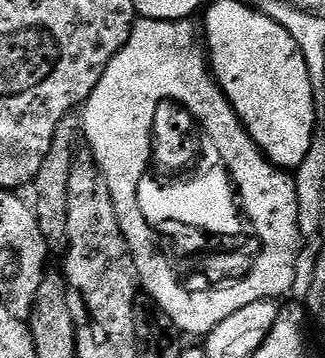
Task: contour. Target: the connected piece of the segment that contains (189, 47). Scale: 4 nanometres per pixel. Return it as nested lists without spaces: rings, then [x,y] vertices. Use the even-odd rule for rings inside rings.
[[[135,19],[134,29],[128,38],[128,42],[108,62],[108,70],[104,70],[104,78],[92,90],[92,94],[86,98],[81,109],[82,131],[85,143],[90,143],[89,151],[98,163],[98,168],[104,174],[108,182],[108,190],[112,194],[112,202],[116,206],[116,218],[120,218],[120,230],[130,247],[132,258],[136,262],[138,279],[145,295],[156,298],[156,302],[176,322],[176,326],[183,334],[190,332],[198,338],[205,337],[217,324],[224,322],[228,314],[236,314],[236,310],[244,310],[244,306],[252,306],[252,302],[261,300],[274,300],[291,291],[293,286],[294,267],[297,264],[302,235],[298,229],[298,199],[296,198],[296,186],[294,177],[289,171],[283,170],[270,163],[266,155],[258,148],[258,143],[246,133],[245,126],[240,122],[236,110],[230,105],[221,85],[212,75],[212,67],[208,59],[207,49],[204,47],[203,37],[190,25],[189,19],[184,20],[143,20]],[[166,96],[182,98],[184,104],[188,104],[202,122],[208,128],[208,140],[210,150],[202,144],[206,152],[210,152],[212,160],[218,164],[216,156],[226,158],[226,168],[236,176],[240,198],[234,198],[238,210],[234,210],[234,216],[242,226],[256,234],[256,238],[262,238],[260,244],[260,260],[256,262],[254,276],[248,278],[242,286],[234,286],[234,290],[210,290],[206,285],[197,285],[195,288],[178,288],[168,264],[164,258],[156,252],[154,236],[160,232],[152,232],[148,228],[150,218],[146,216],[142,202],[140,202],[140,188],[146,178],[158,176],[160,172],[170,170],[174,164],[164,164],[158,158],[156,150],[156,120],[158,112],[162,108],[162,100]]]

